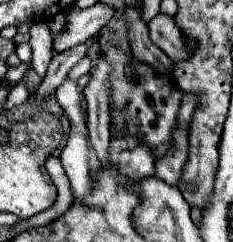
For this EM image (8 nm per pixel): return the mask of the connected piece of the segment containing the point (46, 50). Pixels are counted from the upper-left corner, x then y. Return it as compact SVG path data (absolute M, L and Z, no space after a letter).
M38 21L32 25L30 47L32 47L32 69L44 79L48 63L52 59L52 37L46 21Z

